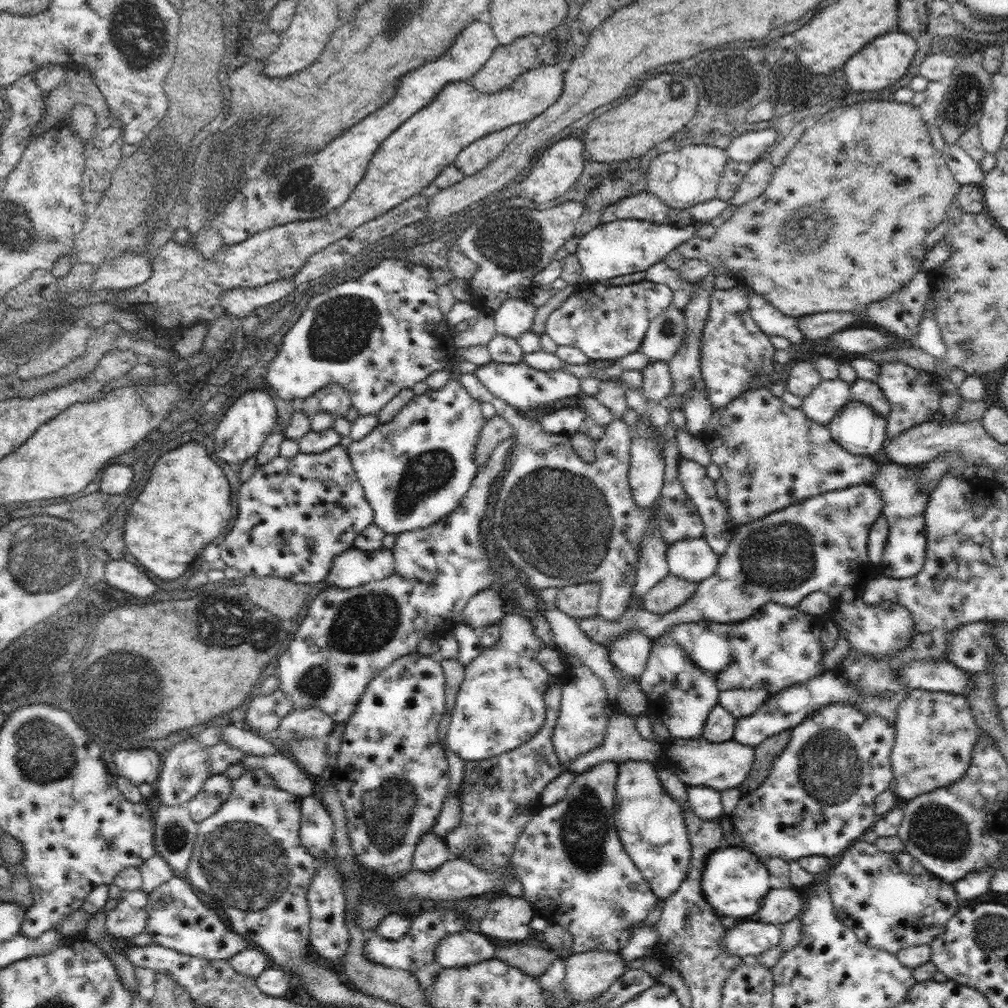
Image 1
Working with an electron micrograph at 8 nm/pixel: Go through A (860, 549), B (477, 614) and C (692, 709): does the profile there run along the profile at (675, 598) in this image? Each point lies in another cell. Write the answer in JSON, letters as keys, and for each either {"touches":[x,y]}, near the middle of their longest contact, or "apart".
{"A":{"touches":[672,609]},"B":"apart","C":"apart"}

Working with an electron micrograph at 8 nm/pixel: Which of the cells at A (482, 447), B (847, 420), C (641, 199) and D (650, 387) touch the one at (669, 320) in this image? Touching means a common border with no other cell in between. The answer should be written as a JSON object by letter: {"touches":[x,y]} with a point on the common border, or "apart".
{"A":"apart","B":"apart","C":"apart","D":{"touches":[660,360]}}

